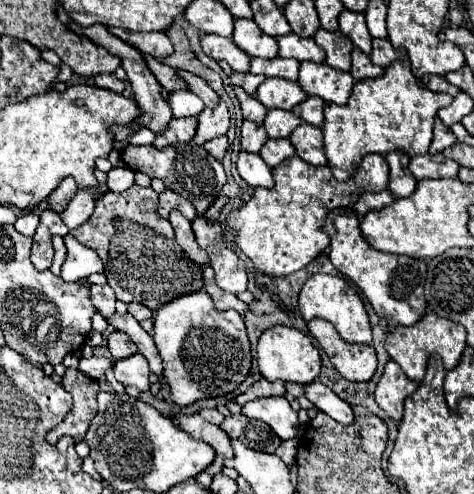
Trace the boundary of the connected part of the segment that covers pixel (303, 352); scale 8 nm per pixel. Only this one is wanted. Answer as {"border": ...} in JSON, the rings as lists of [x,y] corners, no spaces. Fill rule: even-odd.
{"border":[[[275,326],[259,338],[257,364],[263,378],[271,382],[285,380],[285,382],[297,382],[297,384],[311,384],[321,372],[321,356],[319,356],[319,350],[313,346],[311,338],[299,332],[297,328],[287,328],[287,326]]]}

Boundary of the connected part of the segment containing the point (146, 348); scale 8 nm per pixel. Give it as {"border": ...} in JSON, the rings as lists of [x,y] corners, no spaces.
{"border":[[[115,312],[115,316],[109,318],[109,326],[113,326],[119,332],[125,332],[137,344],[139,352],[147,358],[151,372],[155,372],[157,376],[161,376],[163,368],[161,368],[161,360],[159,360],[157,348],[155,348],[155,344],[151,340],[151,334],[147,334],[131,314],[117,314]]]}

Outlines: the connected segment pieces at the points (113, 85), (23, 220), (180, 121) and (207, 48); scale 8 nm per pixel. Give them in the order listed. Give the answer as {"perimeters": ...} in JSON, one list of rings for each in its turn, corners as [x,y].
{"perimeters":[[[[97,74],[95,84],[99,88],[107,88],[107,90],[113,90],[113,92],[123,92],[123,88],[125,88],[125,82],[117,80],[115,74]]],[[[25,214],[25,216],[17,218],[17,222],[15,222],[15,228],[23,234],[29,234],[29,236],[35,232],[37,226],[39,226],[39,216],[37,214]]],[[[173,118],[167,130],[155,138],[153,146],[165,148],[177,142],[189,142],[195,136],[195,130],[197,130],[197,118]]],[[[205,34],[201,38],[201,48],[207,56],[221,62],[225,60],[235,72],[249,72],[249,56],[231,40],[217,34]]]]}

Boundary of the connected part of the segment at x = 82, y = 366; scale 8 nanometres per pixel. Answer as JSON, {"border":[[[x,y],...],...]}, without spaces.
{"border":[[[91,356],[91,358],[81,358],[79,362],[79,370],[87,376],[91,376],[93,380],[97,380],[101,374],[105,374],[107,368],[111,368],[111,360],[107,358],[99,358],[99,356]]]}

